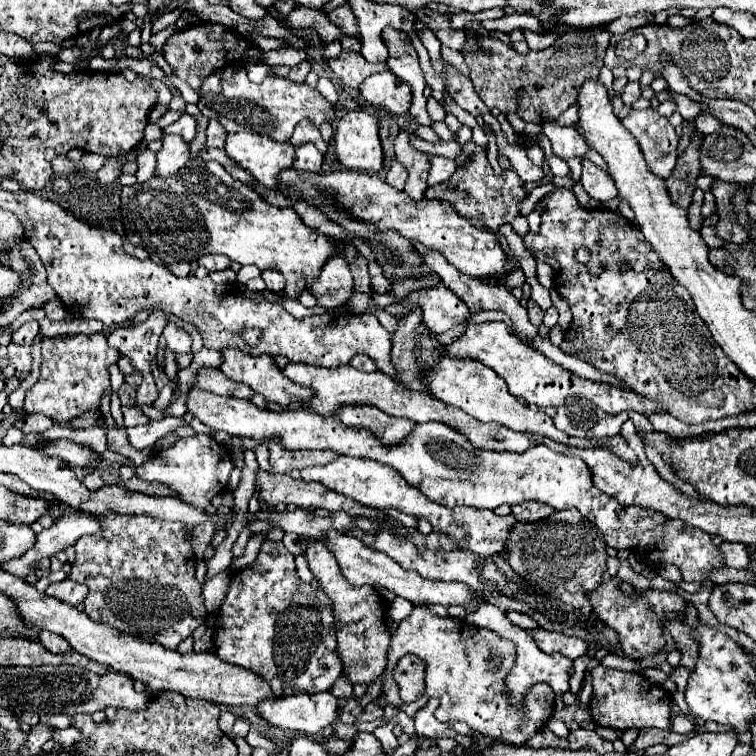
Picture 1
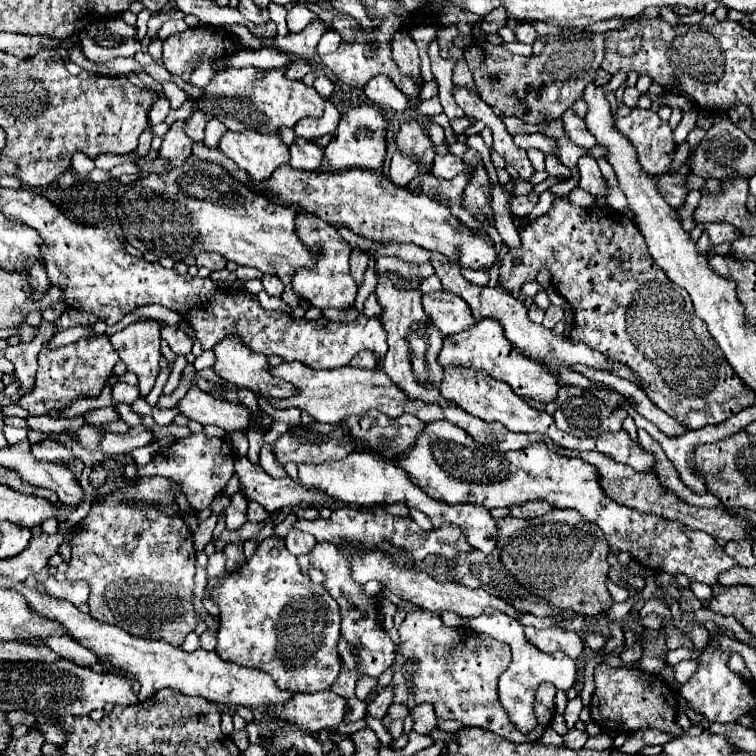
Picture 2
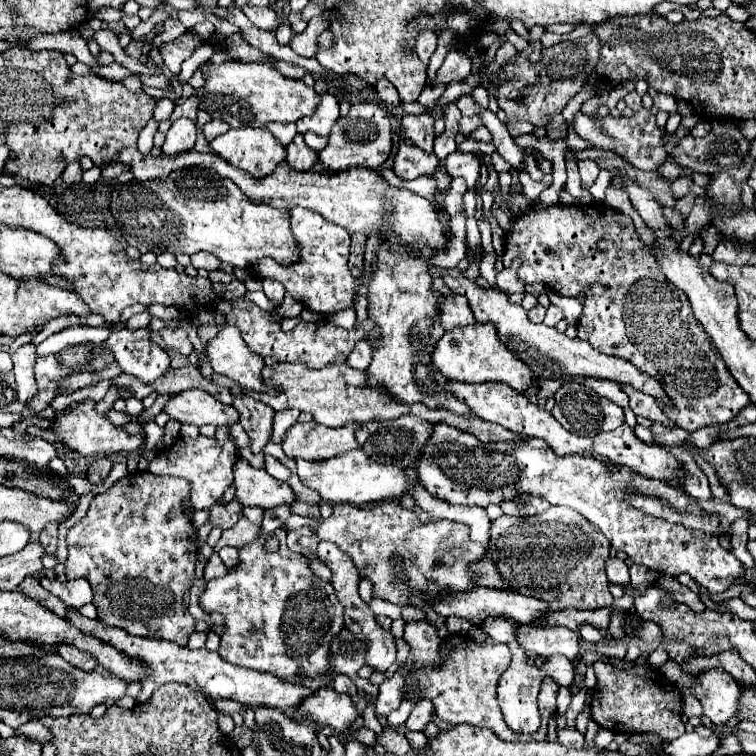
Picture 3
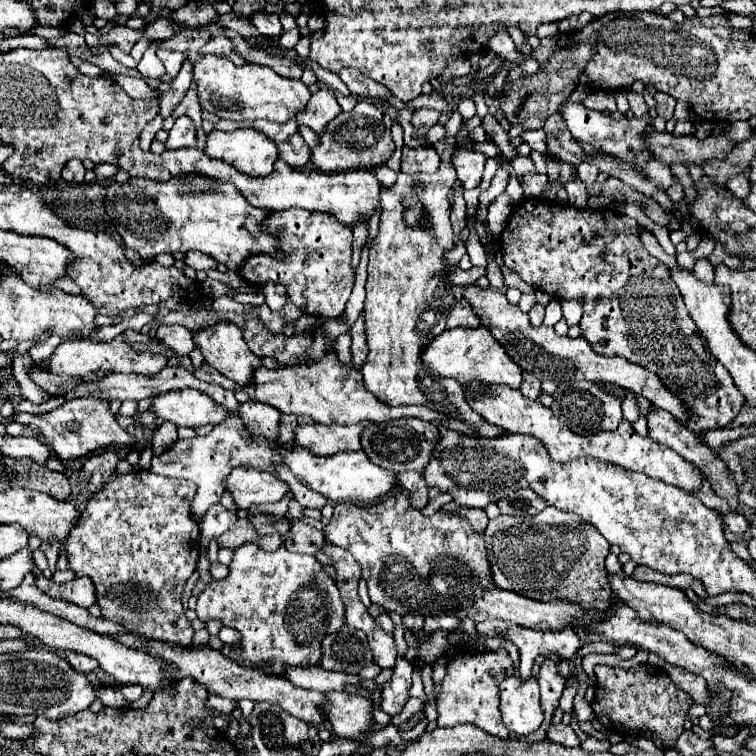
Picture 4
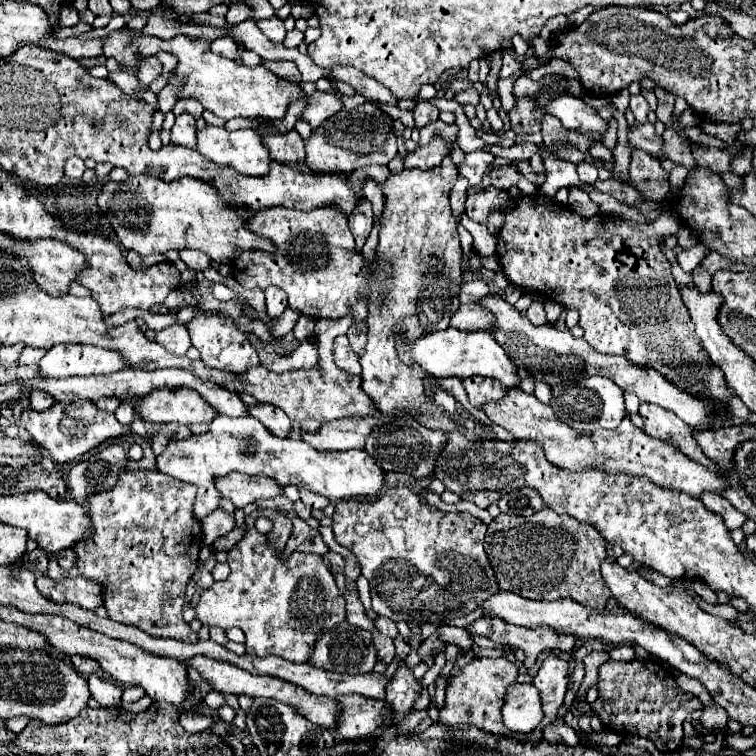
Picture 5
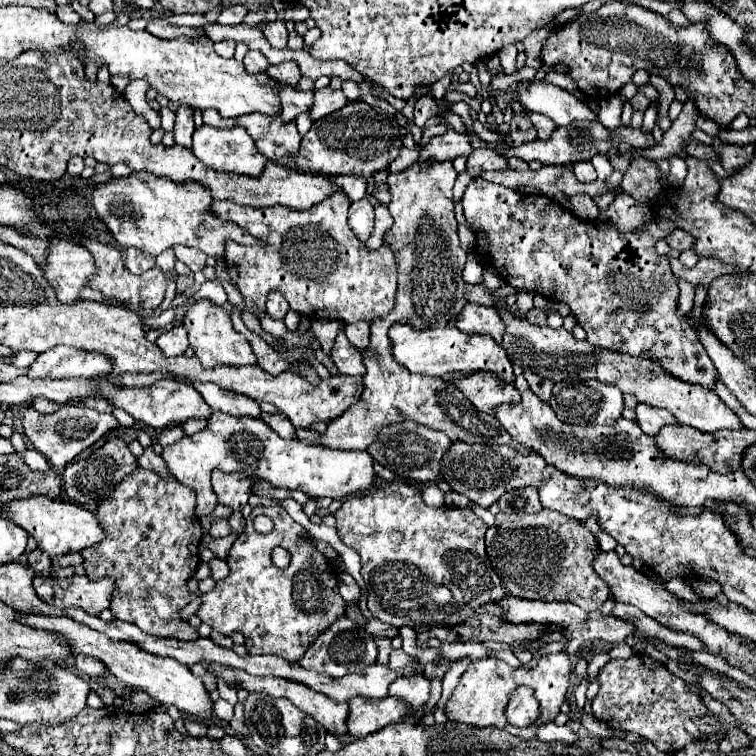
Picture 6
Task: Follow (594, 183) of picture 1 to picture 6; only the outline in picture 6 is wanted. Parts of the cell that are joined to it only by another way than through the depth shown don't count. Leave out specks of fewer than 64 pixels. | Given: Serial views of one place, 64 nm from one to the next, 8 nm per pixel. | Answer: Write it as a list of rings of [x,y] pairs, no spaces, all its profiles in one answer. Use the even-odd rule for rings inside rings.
[[[592,162],[574,164],[572,170],[574,170],[574,174],[576,174],[576,178],[578,178],[580,182],[594,182],[594,180],[596,180],[596,172],[594,172]]]

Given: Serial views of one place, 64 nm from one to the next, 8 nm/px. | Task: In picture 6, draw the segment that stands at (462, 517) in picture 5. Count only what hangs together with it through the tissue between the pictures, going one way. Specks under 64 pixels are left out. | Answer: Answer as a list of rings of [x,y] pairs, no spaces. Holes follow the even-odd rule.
[[[386,482],[382,484],[378,490],[372,490],[370,494],[364,494],[364,496],[350,496],[348,500],[344,500],[344,504],[340,506],[340,510],[334,514],[336,520],[338,520],[338,534],[342,538],[342,542],[350,548],[354,548],[360,558],[362,558],[362,578],[368,586],[368,610],[372,612],[372,616],[376,620],[382,620],[386,624],[392,624],[396,628],[402,628],[402,626],[410,626],[414,628],[416,632],[430,632],[430,628],[436,628],[436,626],[454,626],[454,624],[460,624],[464,622],[466,618],[470,618],[480,606],[488,604],[488,602],[498,602],[508,594],[508,590],[504,588],[500,576],[494,572],[494,568],[490,566],[490,560],[486,556],[486,550],[484,550],[484,534],[486,534],[486,524],[470,510],[470,508],[454,508],[454,506],[446,506],[446,508],[430,508],[424,504],[422,500],[422,494],[418,488],[412,488],[412,486],[406,486],[402,482]]]

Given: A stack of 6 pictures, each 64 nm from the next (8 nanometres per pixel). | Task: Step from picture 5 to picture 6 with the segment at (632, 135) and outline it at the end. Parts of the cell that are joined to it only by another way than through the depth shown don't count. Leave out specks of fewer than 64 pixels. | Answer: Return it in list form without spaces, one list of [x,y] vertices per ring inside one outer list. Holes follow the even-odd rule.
[[[576,122],[576,124],[568,124],[568,126],[558,126],[552,136],[548,140],[532,140],[526,142],[518,148],[506,148],[504,156],[516,156],[522,158],[526,162],[538,160],[542,164],[558,164],[558,166],[570,166],[576,164],[580,160],[590,160],[596,154],[608,154],[610,148],[618,148],[620,142],[628,142],[632,148],[650,148],[654,146],[654,138],[652,132],[644,132],[642,128],[628,128],[628,126],[620,126],[616,130],[606,128],[602,122]]]

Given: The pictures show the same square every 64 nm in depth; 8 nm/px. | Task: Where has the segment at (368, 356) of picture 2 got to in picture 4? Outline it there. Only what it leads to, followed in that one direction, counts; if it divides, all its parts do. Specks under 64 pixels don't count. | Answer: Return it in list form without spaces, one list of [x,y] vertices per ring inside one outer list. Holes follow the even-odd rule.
[[[362,311],[360,318],[356,320],[356,324],[352,326],[350,330],[350,336],[352,336],[352,364],[356,368],[360,368],[360,364],[364,364],[366,360],[366,354],[368,354],[368,348],[366,348],[366,331],[365,331],[365,316]]]

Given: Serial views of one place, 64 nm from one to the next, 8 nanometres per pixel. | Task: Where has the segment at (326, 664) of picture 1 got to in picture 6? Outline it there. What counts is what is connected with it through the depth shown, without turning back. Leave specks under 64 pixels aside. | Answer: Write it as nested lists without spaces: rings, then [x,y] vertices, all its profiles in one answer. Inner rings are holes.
[[[282,506],[252,508],[246,528],[232,544],[226,562],[230,574],[218,580],[212,592],[202,594],[198,618],[224,636],[232,632],[244,634],[244,644],[250,654],[276,654],[296,662],[306,652],[308,644],[346,610],[346,602],[338,592],[334,566],[312,546],[310,538],[306,538],[306,530],[296,524]],[[258,514],[270,516],[274,522],[274,530],[266,536],[258,534],[252,526]],[[276,546],[292,554],[292,562],[284,570],[278,570],[270,560],[270,552]]]

